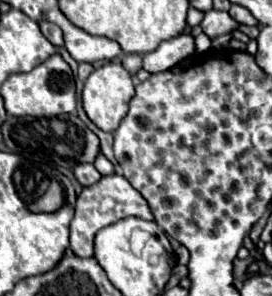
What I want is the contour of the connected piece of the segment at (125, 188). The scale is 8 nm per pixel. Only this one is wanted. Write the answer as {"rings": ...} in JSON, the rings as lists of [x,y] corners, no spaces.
{"rings":[[[109,174],[109,176],[101,176],[101,180],[95,186],[87,186],[83,188],[83,192],[77,196],[77,204],[75,204],[75,218],[71,220],[71,252],[77,256],[93,256],[93,240],[95,234],[105,228],[115,224],[121,218],[127,216],[137,216],[143,220],[153,220],[153,214],[145,202],[145,198],[127,182],[127,178],[123,178],[121,174]]]}

